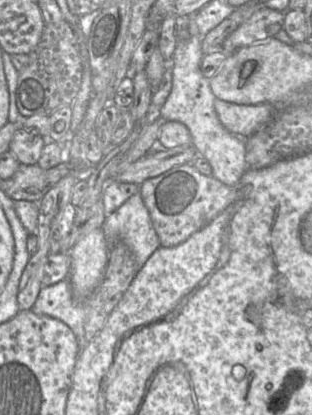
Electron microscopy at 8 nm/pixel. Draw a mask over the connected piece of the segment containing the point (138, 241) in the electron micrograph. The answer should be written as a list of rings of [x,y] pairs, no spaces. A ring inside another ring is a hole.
[[[139,191],[107,215],[101,228],[110,251],[117,242],[128,247],[135,258],[137,272],[160,247],[159,238]]]

